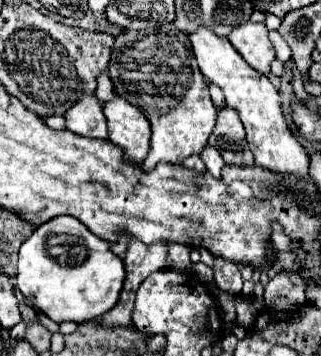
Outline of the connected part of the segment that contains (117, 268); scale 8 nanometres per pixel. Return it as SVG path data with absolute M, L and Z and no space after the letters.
M69 215L39 225L18 252L17 289L31 307L55 323L85 323L101 317L117 303L123 279L123 261L111 251L109 243Z

